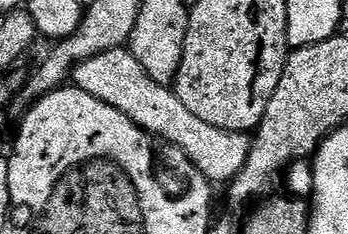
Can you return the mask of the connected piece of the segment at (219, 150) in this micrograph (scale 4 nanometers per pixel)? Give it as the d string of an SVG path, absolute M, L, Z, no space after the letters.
M129 48L104 51L104 55L96 55L75 67L72 81L79 89L88 95L108 103L108 107L116 107L132 123L145 129L151 137L167 145L180 147L184 155L188 155L190 162L195 165L211 183L229 183L248 163L250 154L250 133L229 133L220 127L212 127L212 123L204 123L197 115L192 115L184 103L180 103L177 93L173 88L156 83L136 63L136 59Z

